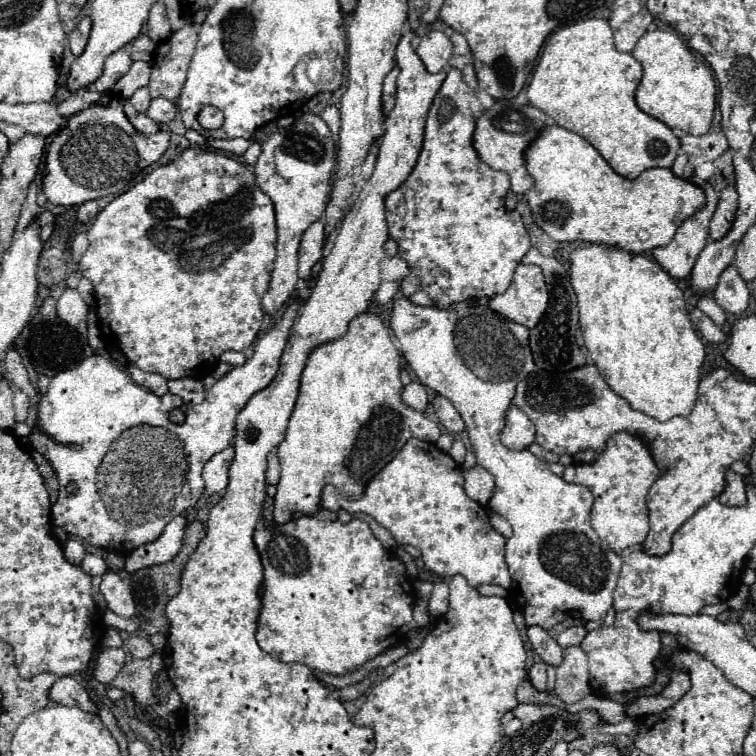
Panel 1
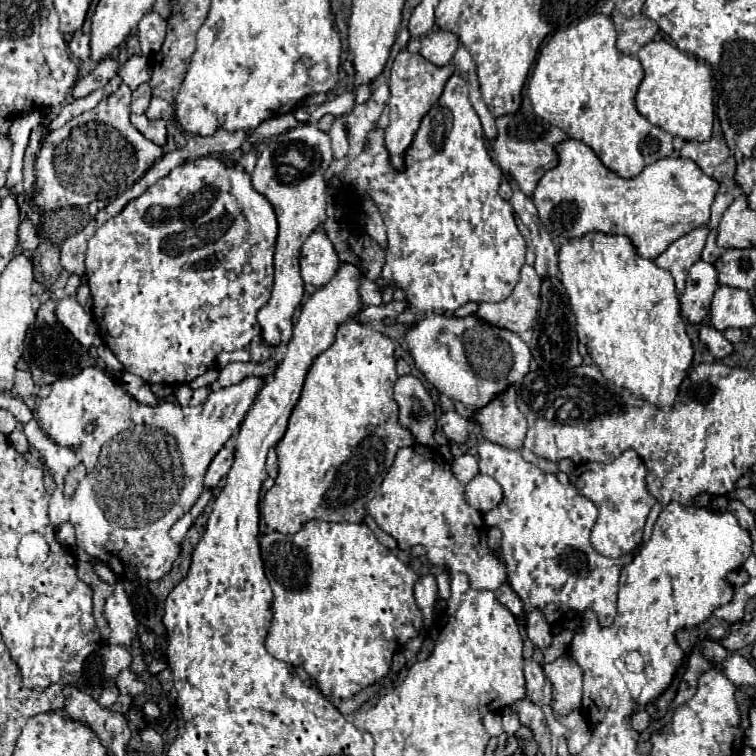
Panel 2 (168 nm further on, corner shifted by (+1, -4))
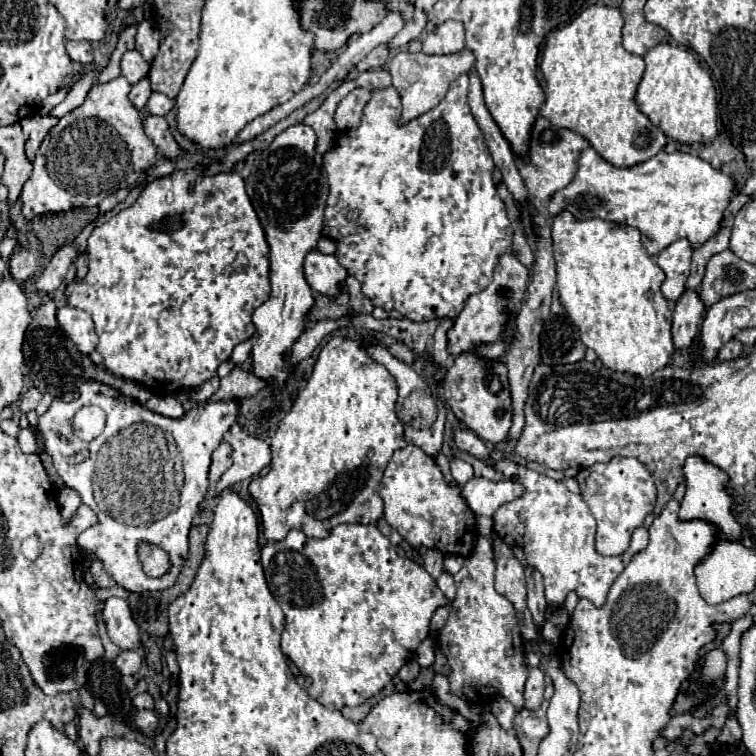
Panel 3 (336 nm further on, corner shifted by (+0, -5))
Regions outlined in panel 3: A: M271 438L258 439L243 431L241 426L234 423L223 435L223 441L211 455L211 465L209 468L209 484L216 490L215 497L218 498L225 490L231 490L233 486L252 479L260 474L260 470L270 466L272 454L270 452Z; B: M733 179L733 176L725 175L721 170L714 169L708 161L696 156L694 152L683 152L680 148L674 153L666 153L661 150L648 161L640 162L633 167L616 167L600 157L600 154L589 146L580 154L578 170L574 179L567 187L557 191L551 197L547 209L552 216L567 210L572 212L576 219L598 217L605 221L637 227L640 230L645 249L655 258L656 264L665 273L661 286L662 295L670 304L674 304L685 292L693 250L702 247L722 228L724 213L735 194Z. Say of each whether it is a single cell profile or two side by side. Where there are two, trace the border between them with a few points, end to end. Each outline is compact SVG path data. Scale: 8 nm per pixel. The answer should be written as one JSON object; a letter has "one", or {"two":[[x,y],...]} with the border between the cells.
{"A":{"two":[[223,441],[231,449],[232,461],[213,487]]},"B":{"two":[[693,249],[684,238],[678,238],[668,244],[654,257]]}}

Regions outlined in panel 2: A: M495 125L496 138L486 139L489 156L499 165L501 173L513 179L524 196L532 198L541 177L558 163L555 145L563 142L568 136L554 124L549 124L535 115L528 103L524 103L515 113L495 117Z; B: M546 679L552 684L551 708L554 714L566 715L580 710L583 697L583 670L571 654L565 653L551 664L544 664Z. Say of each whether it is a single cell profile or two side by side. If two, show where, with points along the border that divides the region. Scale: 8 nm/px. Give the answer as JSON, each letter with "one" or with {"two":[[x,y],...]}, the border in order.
{"A":"one","B":"one"}

